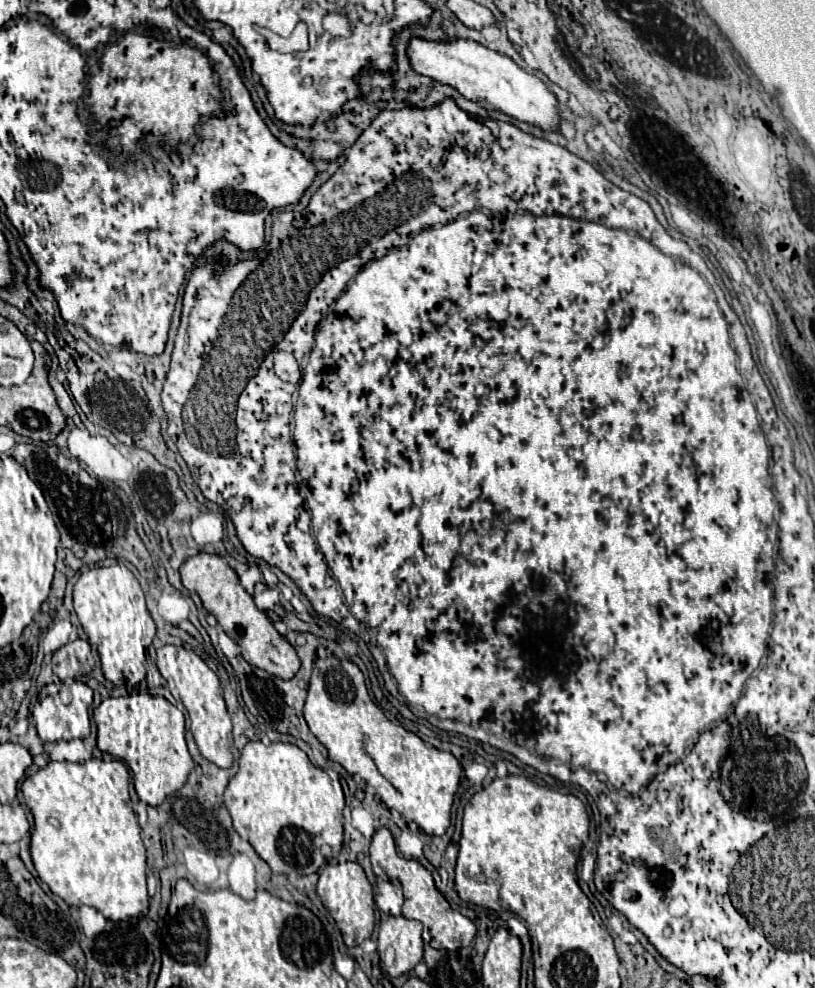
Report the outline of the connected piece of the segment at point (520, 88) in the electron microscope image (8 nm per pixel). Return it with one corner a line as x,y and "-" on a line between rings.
412,37
406,49
410,65
416,73
434,79
436,83
450,85
460,91
470,101
476,101
484,109
492,111
498,109
518,121
532,123
546,131
554,131
560,127
558,117
558,101
546,89
546,85
532,73
520,69
510,57
488,49
472,39
444,39
444,41
430,41

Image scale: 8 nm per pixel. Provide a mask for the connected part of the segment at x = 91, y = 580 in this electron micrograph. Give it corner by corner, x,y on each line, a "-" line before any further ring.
124,565
92,567
80,575
73,587
73,606
84,633
98,645
102,671
116,687
134,687
146,679
146,653
152,645
156,625
146,609
138,579

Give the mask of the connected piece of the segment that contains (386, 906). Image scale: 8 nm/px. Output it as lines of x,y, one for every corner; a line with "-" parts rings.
377,881
374,900
382,913
400,915
404,897
402,897
402,889
400,889
398,883
392,883
392,881

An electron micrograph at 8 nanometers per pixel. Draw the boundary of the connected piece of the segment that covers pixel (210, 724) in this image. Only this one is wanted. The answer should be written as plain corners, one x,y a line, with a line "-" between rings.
174,645
160,647
156,663
164,677
170,677
170,673
180,675
174,685
190,715
190,729
192,729
192,735
196,739
196,745
202,757
206,757
220,769
228,769
234,761
234,755
232,755
234,741
232,741
232,723
230,723
230,715
224,705
222,685
220,685
218,675
194,651
186,651
184,647
174,647

